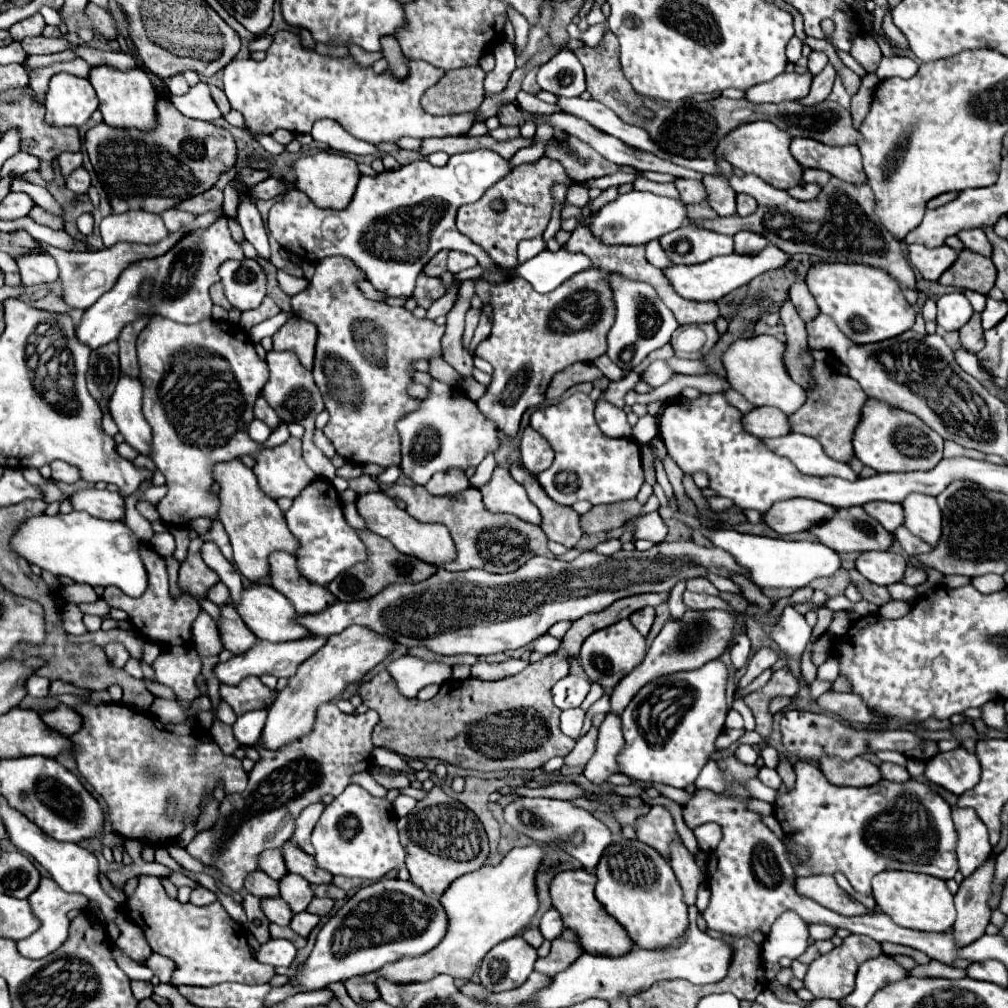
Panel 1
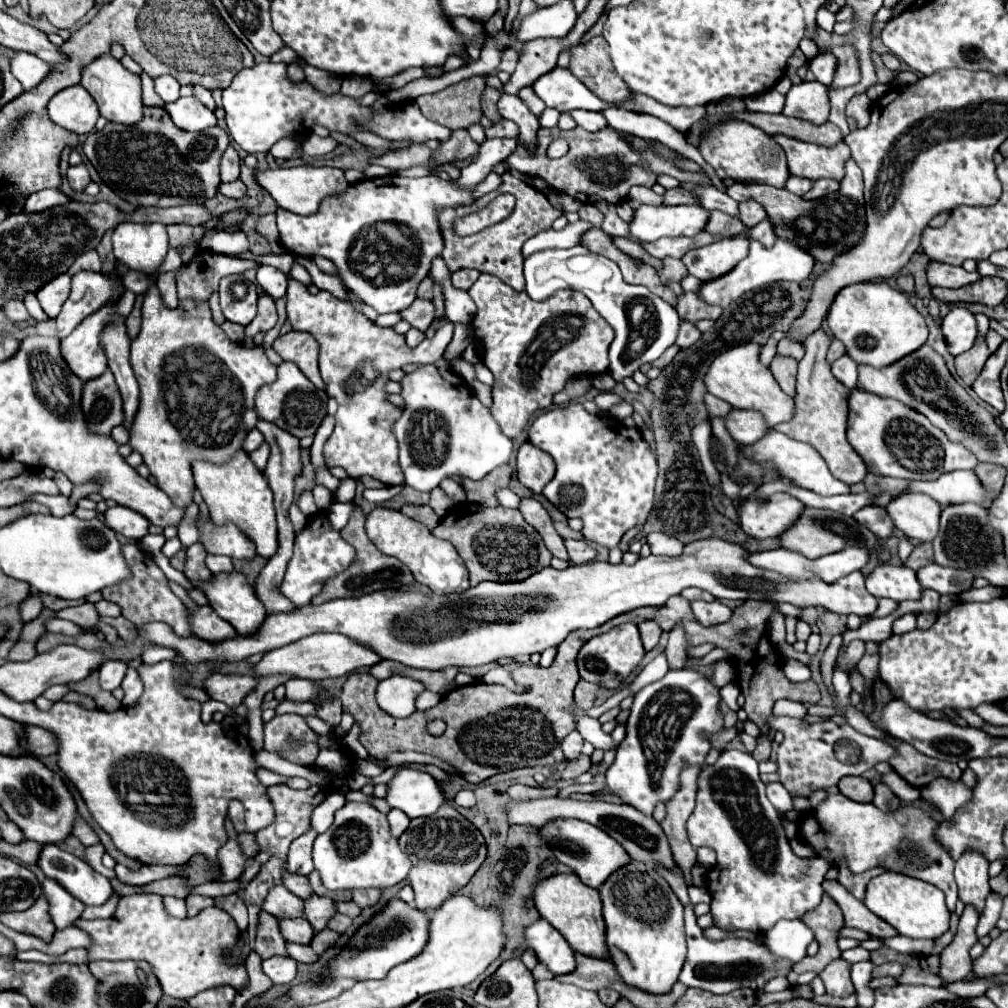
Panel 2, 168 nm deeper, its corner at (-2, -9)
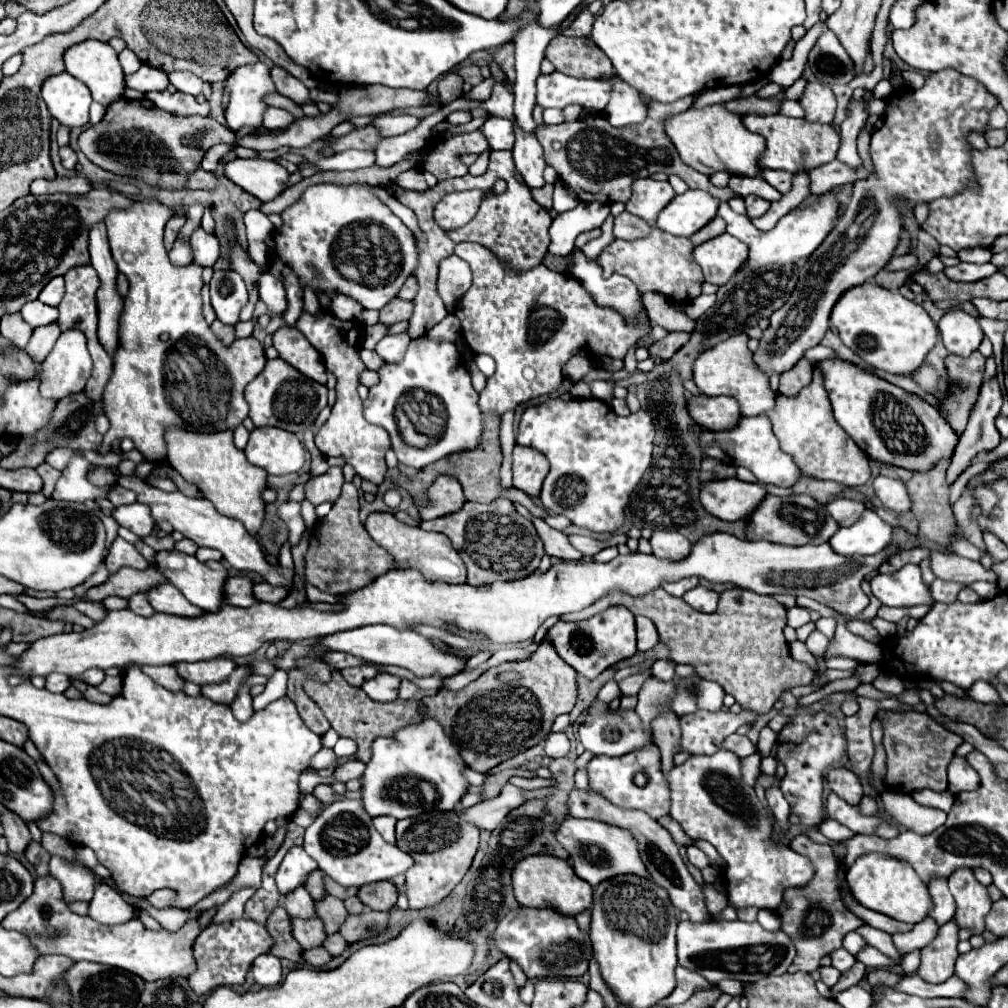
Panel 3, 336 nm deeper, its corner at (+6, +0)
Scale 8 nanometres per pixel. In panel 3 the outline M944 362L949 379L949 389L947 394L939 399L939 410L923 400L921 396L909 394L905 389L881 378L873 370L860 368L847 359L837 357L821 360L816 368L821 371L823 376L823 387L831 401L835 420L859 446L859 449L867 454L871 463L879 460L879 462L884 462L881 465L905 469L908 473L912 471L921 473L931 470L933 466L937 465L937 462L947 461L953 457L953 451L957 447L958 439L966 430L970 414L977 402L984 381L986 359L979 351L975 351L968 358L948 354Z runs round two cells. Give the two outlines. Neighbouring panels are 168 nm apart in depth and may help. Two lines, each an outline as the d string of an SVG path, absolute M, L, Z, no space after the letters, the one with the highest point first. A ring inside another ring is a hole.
M975 351L968 356L948 354L944 360L949 379L949 389L939 399L939 410L953 432L960 438L966 430L967 423L984 381L986 359L981 352Z
M840 357L821 360L816 368L823 376L823 387L831 401L835 420L859 446L859 449L867 454L871 463L879 460L884 462L881 465L905 469L908 473L912 471L921 473L931 470L937 462L947 461L953 457L953 451L959 439L957 434L953 432L952 426L947 423L944 416L941 416L941 413L921 396L909 394L905 389L881 378L873 370L860 368Z

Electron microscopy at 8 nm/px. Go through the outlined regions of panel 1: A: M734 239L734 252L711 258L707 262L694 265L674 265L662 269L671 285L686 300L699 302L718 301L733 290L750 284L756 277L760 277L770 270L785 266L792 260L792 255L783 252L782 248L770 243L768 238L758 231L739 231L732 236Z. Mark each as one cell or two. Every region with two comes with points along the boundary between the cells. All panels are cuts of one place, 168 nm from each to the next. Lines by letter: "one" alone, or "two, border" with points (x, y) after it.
A: two, border (770, 243), (760, 250), (753, 252), (734, 252)

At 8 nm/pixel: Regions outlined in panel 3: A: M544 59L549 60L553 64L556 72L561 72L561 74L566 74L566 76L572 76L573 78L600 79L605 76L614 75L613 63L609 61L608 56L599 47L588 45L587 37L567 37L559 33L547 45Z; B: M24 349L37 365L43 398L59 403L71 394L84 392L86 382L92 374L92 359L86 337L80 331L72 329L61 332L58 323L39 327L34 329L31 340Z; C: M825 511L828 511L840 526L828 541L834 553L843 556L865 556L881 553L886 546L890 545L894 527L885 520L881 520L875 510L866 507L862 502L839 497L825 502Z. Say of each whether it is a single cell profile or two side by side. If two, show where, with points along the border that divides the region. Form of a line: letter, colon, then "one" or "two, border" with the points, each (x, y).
A: one
B: two, border (62, 332), (51, 349), (39, 366)
C: two, border (866, 507), (854, 522), (840, 527)

